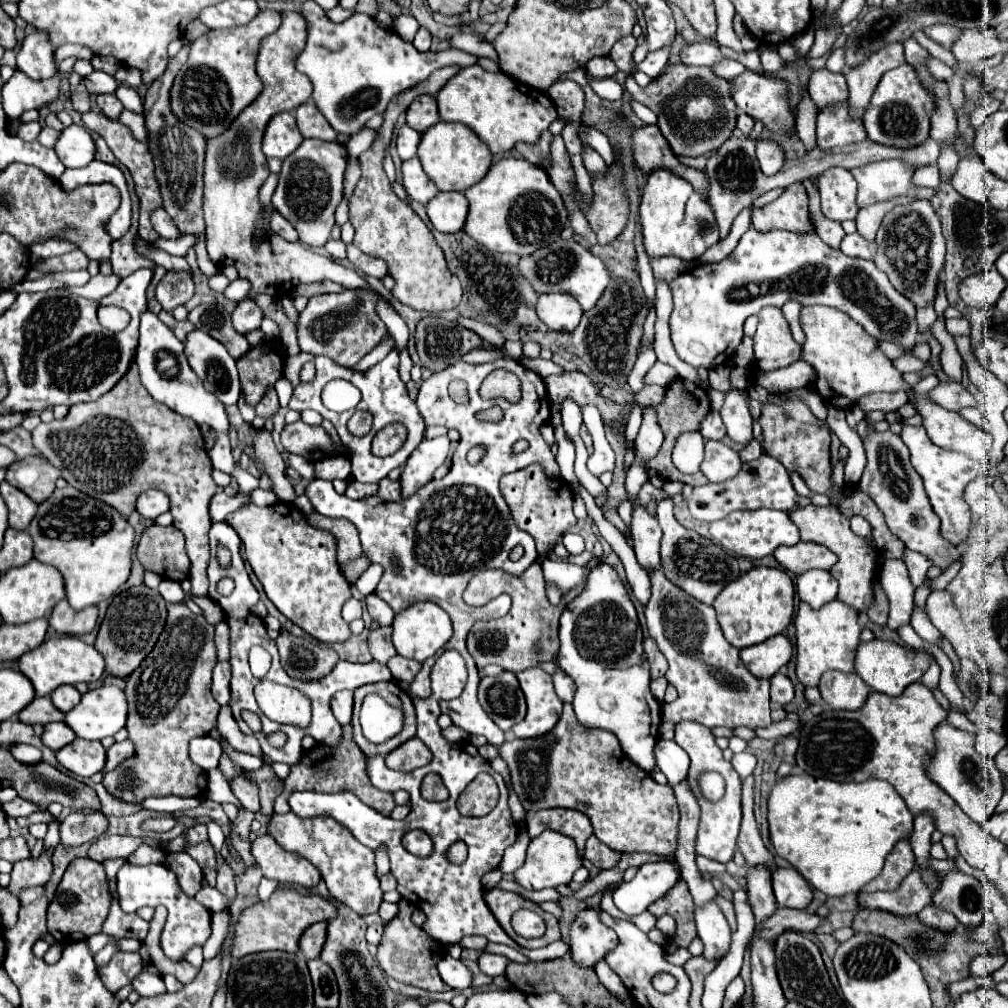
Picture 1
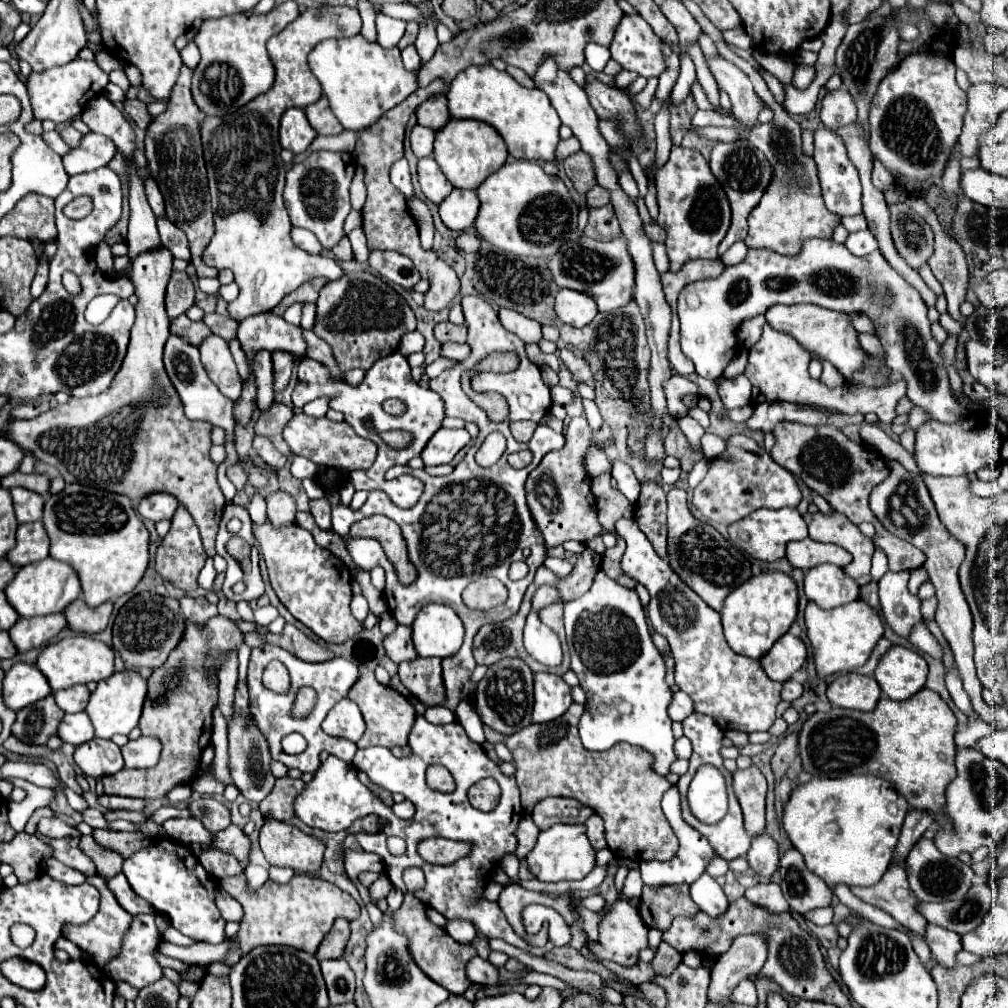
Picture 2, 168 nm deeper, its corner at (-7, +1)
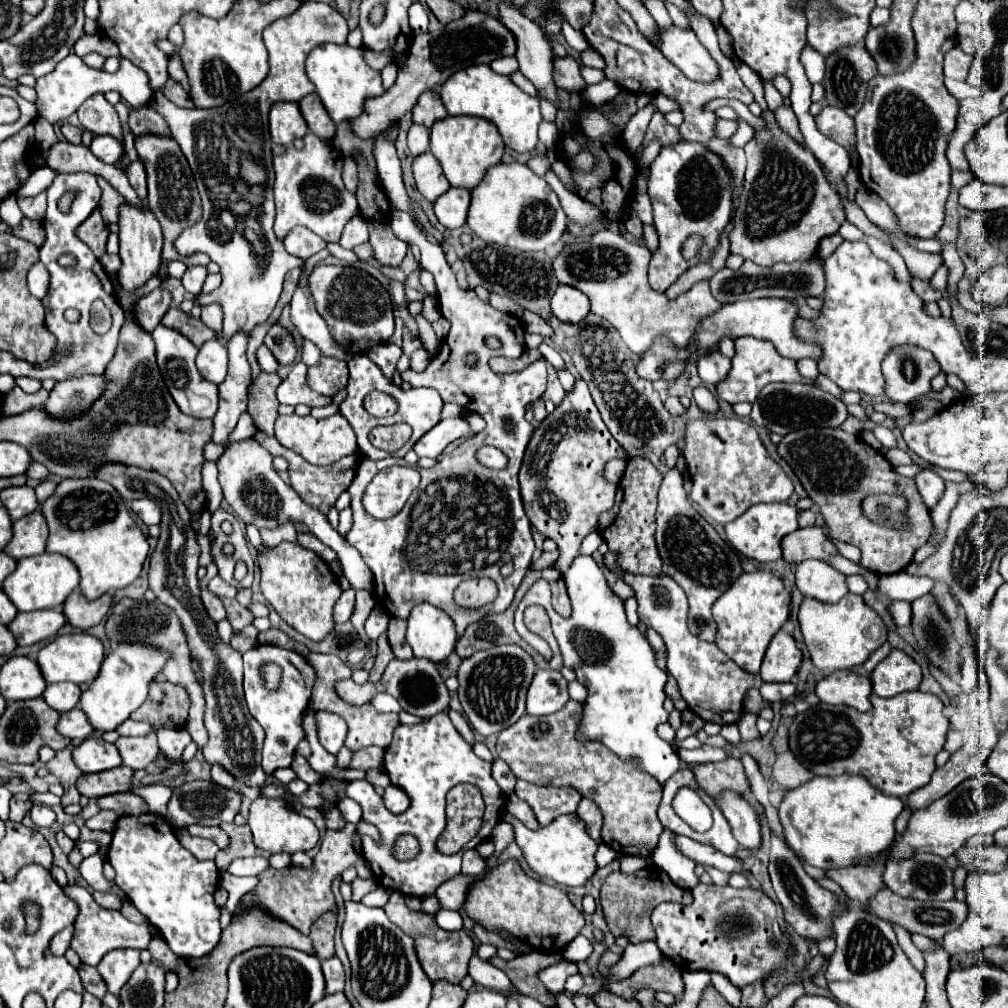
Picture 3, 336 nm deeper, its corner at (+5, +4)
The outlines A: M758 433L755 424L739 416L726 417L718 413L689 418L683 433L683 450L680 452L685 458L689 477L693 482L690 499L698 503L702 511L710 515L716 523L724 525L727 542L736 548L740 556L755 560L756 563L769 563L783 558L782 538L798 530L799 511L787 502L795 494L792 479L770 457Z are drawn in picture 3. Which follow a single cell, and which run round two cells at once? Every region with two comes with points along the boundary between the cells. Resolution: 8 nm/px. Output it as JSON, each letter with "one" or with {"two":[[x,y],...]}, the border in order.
{"A":{"two":[[786,502],[757,502],[724,525]]}}

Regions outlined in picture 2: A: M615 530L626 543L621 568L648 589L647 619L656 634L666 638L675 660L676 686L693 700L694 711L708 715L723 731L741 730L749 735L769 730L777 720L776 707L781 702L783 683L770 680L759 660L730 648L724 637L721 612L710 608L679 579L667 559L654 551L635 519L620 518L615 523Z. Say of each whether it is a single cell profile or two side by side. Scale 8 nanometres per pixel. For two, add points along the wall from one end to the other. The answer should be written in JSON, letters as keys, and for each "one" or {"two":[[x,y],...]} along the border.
{"A":"one"}

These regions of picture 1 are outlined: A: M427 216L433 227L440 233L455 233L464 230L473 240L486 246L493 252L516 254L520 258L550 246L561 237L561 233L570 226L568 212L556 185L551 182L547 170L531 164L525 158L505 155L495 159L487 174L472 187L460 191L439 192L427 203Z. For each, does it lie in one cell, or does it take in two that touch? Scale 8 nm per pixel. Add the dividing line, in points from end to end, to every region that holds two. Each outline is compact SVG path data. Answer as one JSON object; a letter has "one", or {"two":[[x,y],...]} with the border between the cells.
{"A":{"two":[[464,192],[464,197],[468,203],[468,210],[463,229]]}}

